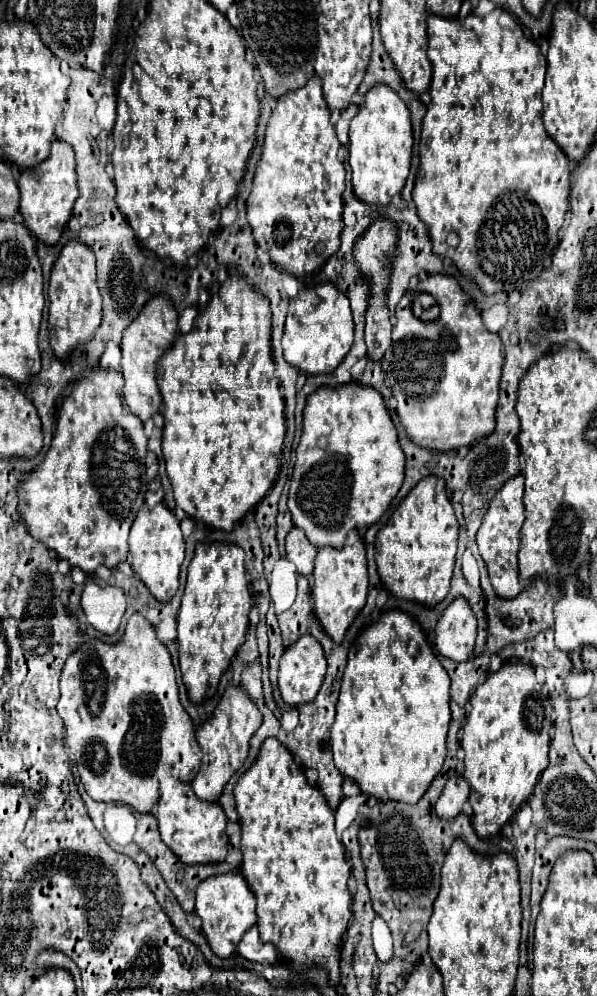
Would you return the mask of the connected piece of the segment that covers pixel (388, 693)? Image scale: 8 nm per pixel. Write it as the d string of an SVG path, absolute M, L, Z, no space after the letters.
M400 609L384 611L360 633L348 653L348 665L342 677L336 719L330 735L336 767L372 797L414 805L442 769L446 757L446 733L450 725L448 703L450 677L428 645L418 621Z

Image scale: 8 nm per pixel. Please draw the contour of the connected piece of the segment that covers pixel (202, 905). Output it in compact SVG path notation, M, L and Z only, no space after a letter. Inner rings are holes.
M240 873L214 875L198 885L194 913L202 919L202 933L206 935L212 951L224 959L236 953L244 931L256 923L256 899Z

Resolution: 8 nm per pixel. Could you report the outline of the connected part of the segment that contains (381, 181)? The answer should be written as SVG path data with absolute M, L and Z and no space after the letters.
M374 85L364 95L364 103L350 123L352 185L360 201L388 205L392 195L402 191L410 171L412 143L414 137L408 107L388 85Z

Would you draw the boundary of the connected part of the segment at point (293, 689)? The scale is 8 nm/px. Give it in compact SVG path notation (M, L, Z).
M302 635L294 645L286 647L286 651L280 659L278 687L280 687L282 699L294 707L314 701L314 697L318 695L318 689L322 687L324 675L326 675L326 657L324 657L322 645L312 635Z

